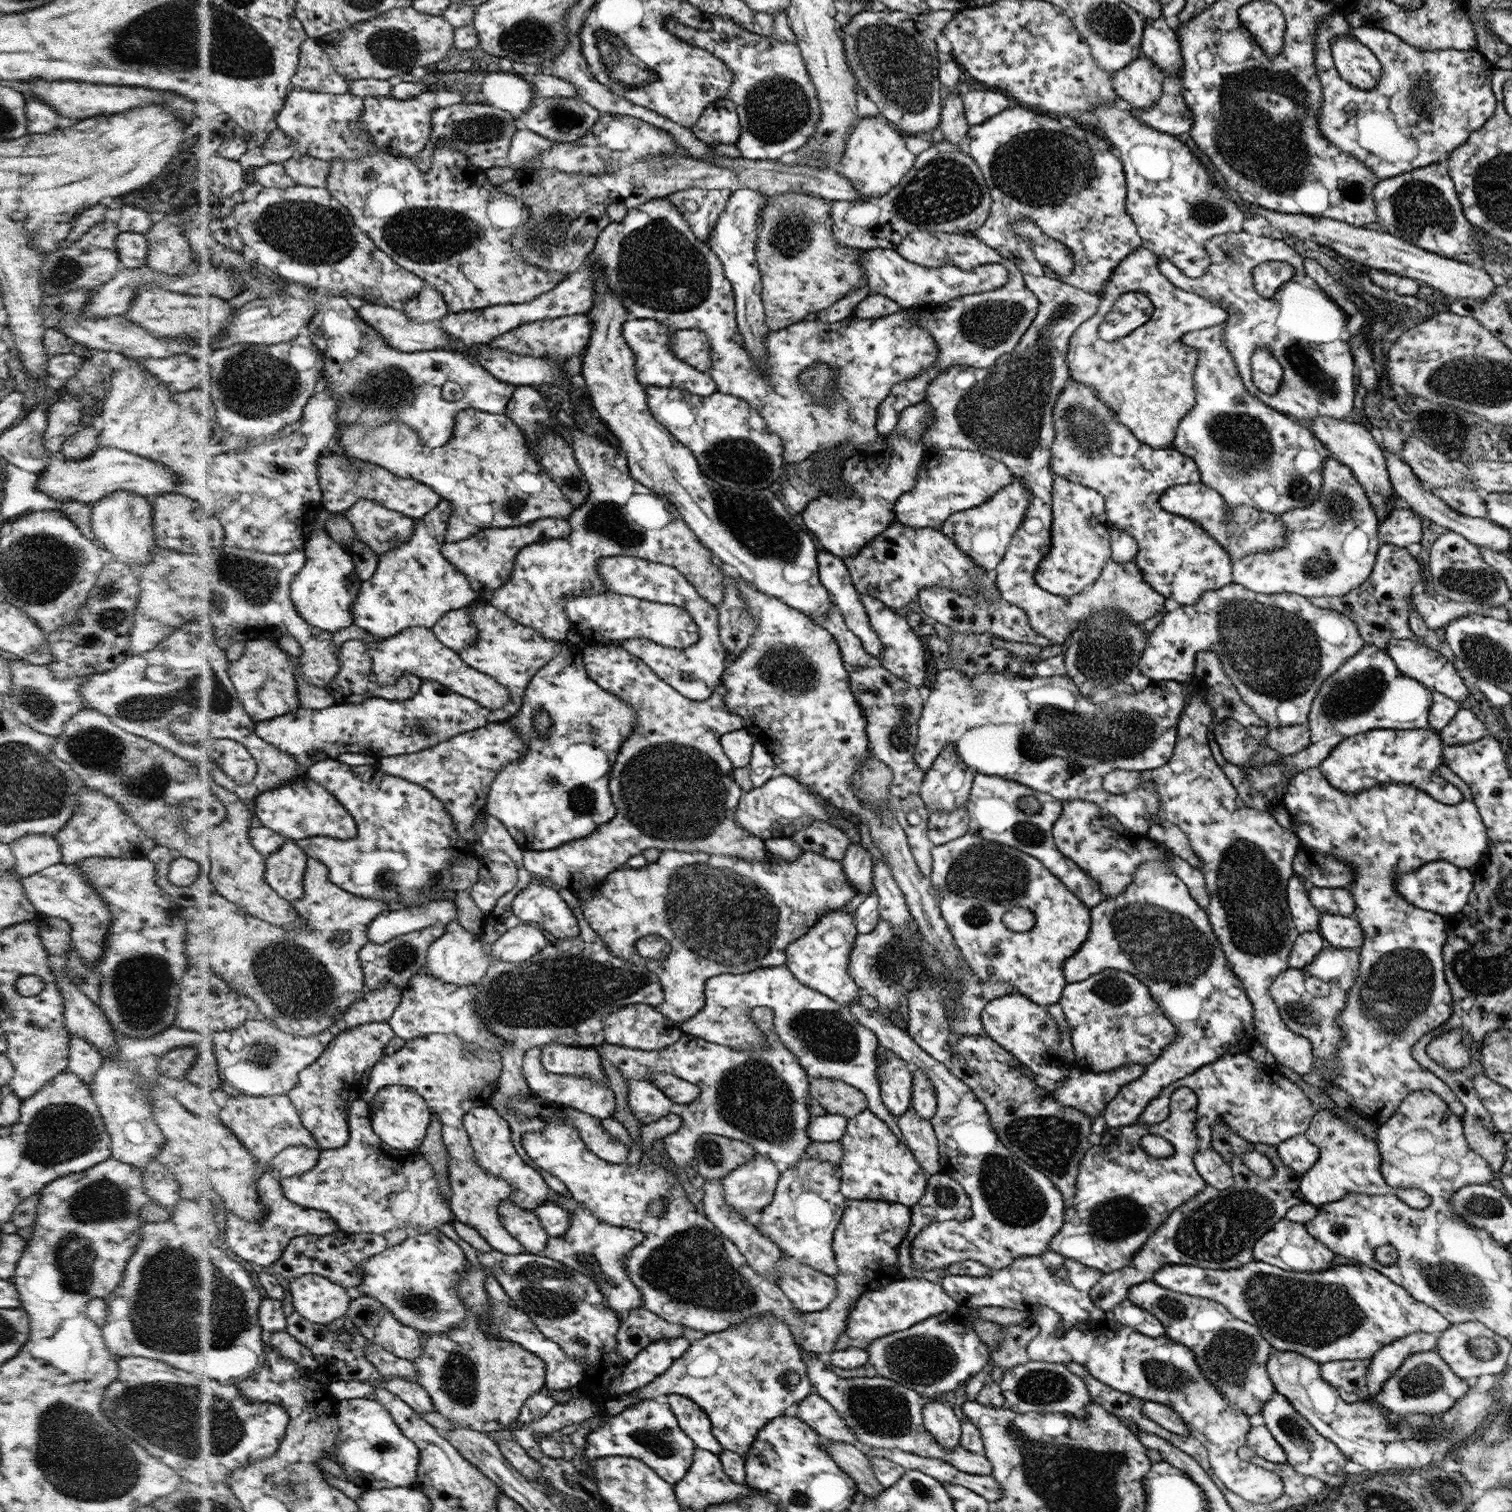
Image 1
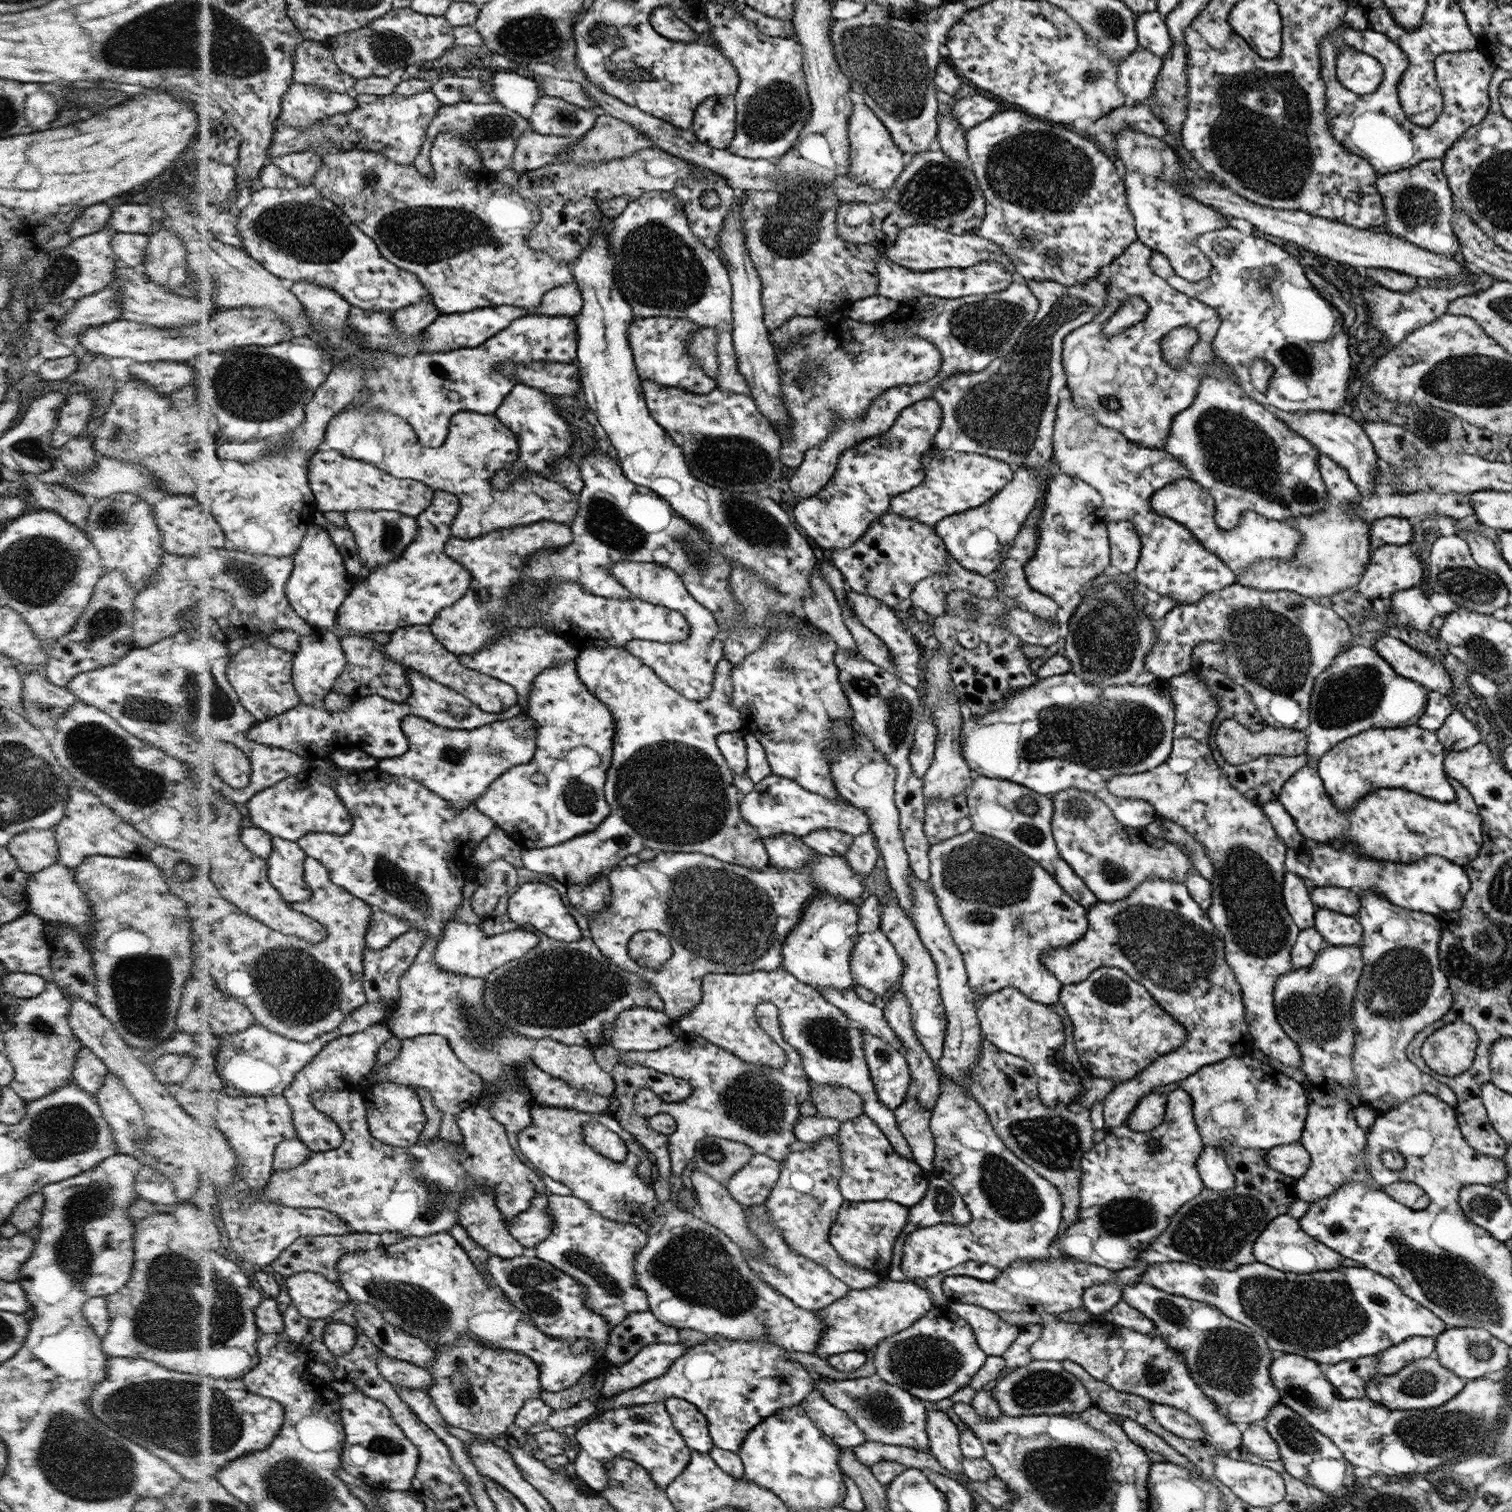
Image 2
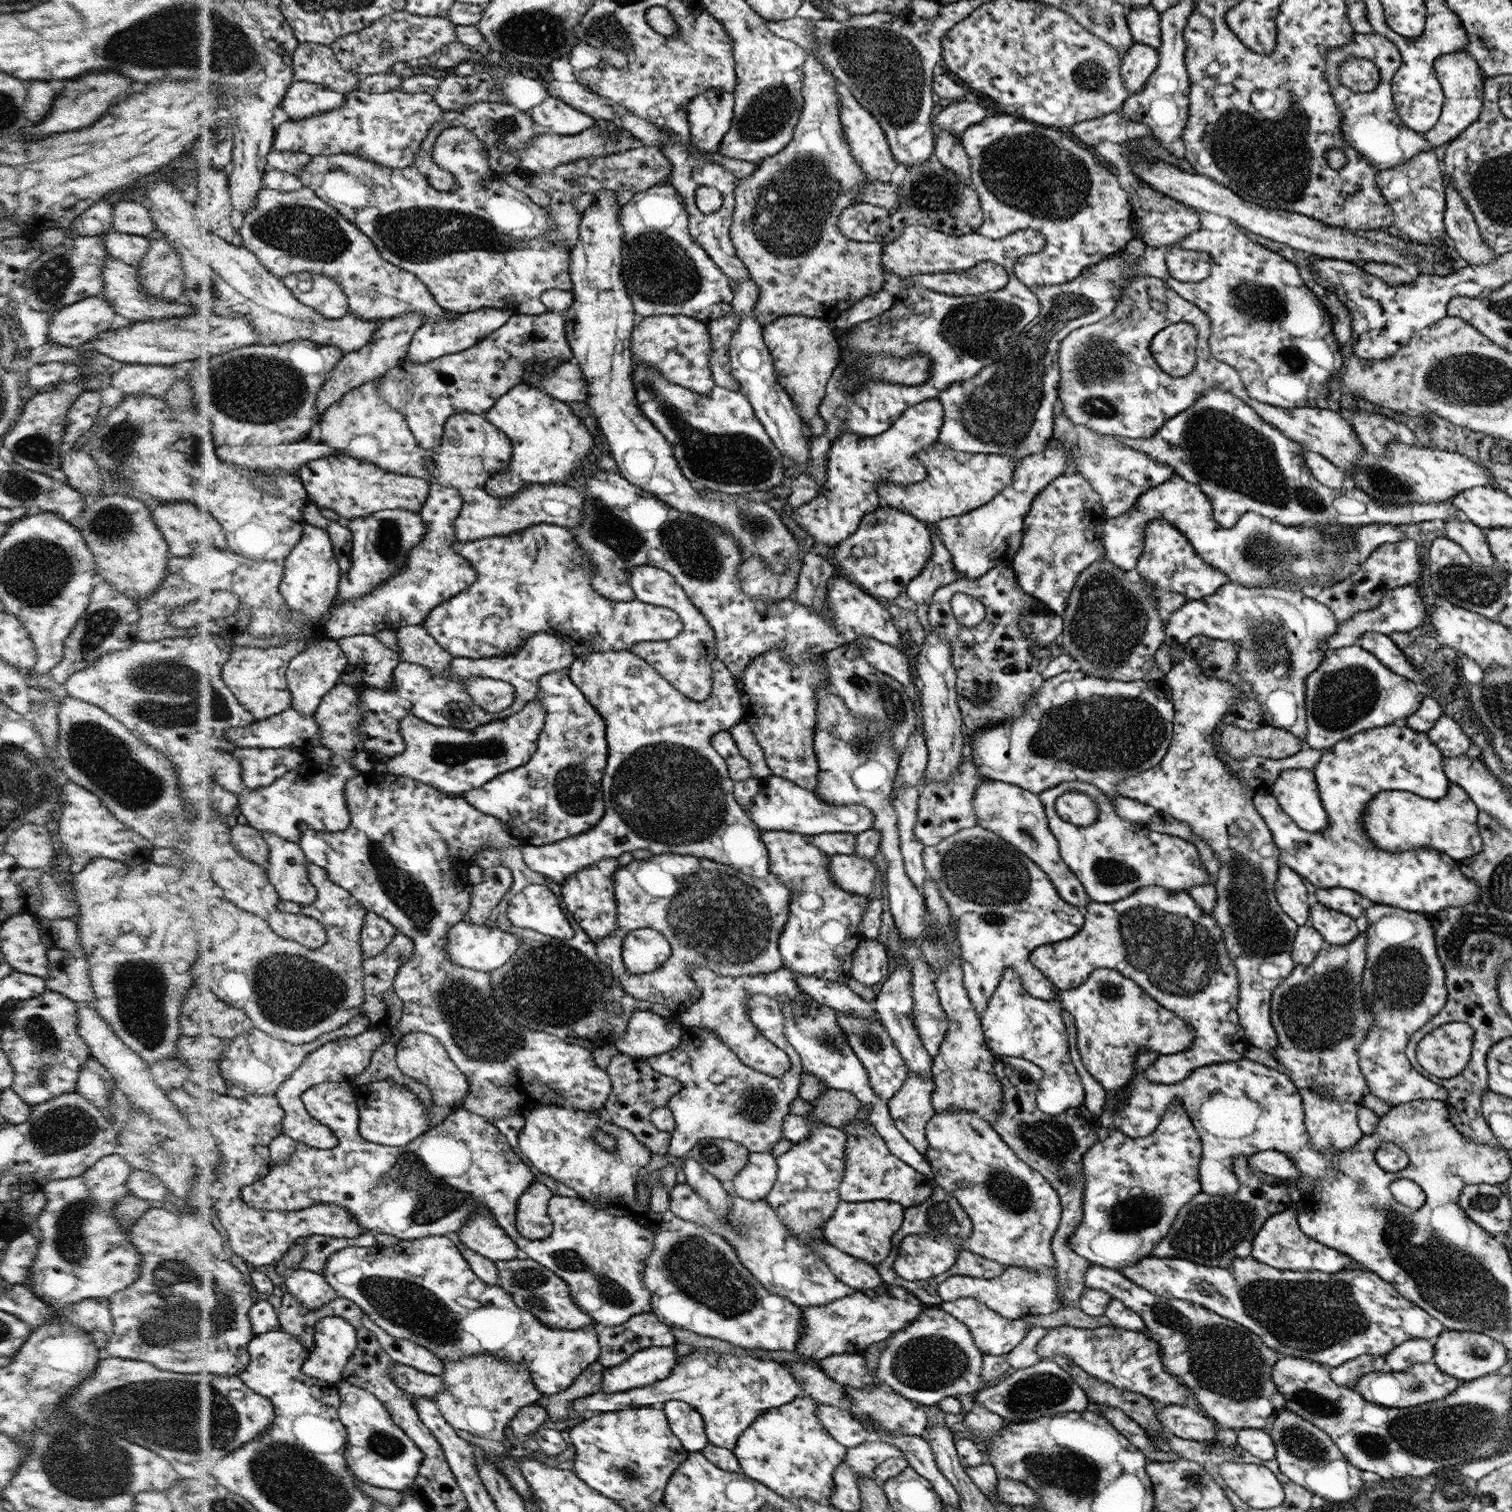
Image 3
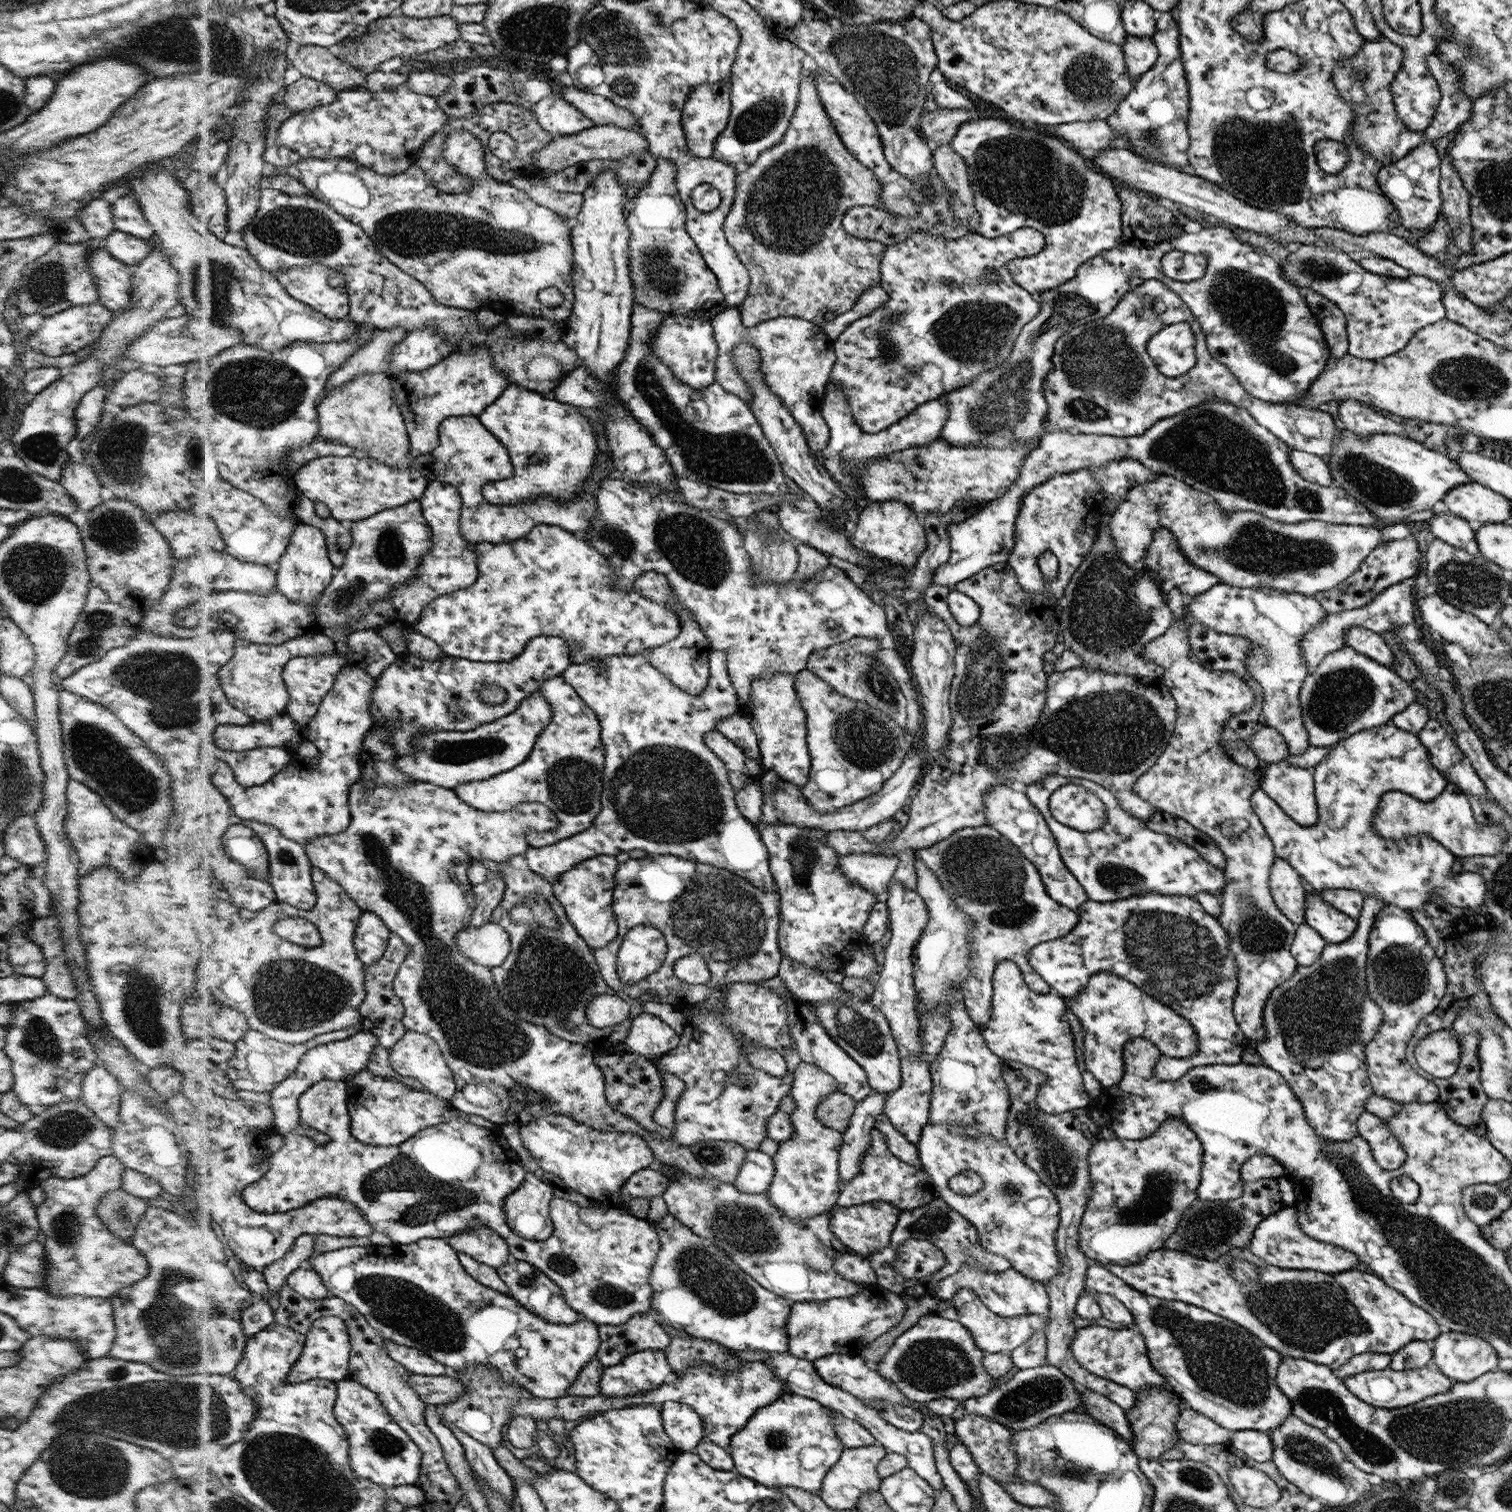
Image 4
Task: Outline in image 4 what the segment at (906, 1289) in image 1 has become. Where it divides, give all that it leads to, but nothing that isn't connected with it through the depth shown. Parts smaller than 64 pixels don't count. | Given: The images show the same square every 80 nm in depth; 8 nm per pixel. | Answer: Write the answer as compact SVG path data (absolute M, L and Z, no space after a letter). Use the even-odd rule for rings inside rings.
M876 1284L850 1297L792 1303L791 1316L787 1320L787 1333L790 1334L788 1351L811 1361L836 1353L859 1354L904 1318L907 1306L901 1295ZM806 1326L808 1329L800 1333Z

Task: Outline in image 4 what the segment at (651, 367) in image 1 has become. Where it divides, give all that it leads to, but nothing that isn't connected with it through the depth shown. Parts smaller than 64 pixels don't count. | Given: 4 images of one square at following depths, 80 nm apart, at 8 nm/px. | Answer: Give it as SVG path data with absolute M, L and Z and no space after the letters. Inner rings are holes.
M667 315L653 334L651 351L672 368L677 380L680 379L692 388L702 390L715 382L719 345L711 321L686 315Z

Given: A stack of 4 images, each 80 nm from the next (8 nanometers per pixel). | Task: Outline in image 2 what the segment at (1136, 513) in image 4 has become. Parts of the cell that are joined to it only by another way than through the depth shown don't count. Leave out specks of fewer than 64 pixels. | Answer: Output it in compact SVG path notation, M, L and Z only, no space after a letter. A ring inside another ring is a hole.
M1189 478L1175 480L1166 487L1160 488L1150 501L1151 509L1156 514L1171 517L1172 520L1183 524L1204 548L1215 552L1215 555L1235 574L1247 570L1257 560L1267 560L1273 556L1293 558L1297 554L1299 544L1303 542L1301 532L1289 523L1272 520L1271 517L1250 510L1243 512L1234 528L1230 530L1220 528L1215 520L1215 512L1218 510L1215 507L1215 497L1203 485ZM1390 516L1371 523L1372 550L1383 545L1408 544L1413 542L1413 521L1408 518ZM1110 521L1107 529L1111 545L1110 569L1129 573L1139 563L1141 538L1128 521Z

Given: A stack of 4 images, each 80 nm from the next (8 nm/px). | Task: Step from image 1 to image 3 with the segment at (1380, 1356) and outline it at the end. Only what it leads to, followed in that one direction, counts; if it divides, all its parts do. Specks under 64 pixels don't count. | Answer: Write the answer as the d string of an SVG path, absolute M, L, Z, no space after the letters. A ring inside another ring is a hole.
M1410 1339L1393 1348L1384 1355L1386 1369L1384 1372L1402 1372L1416 1364L1432 1361L1433 1341L1430 1339Z

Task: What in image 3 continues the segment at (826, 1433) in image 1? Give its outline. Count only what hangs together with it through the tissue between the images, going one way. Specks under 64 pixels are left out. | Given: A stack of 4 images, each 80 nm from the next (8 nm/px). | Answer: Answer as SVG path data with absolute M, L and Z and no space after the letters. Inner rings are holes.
M818 1403L817 1412L824 1428L847 1449L873 1439L871 1430L856 1420L848 1410Z

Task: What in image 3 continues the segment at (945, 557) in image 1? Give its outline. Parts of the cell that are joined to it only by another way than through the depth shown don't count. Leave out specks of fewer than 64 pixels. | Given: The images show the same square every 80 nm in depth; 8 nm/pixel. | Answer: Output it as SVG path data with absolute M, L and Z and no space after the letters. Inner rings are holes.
M883 505L866 515L858 530L850 538L832 548L831 554L838 560L837 568L841 566L846 570L852 584L856 584L857 587L863 586L878 598L882 597L886 601L895 602L902 599L900 595L902 590L907 588L907 584L927 566L932 551L934 551L934 541L932 541L931 529L926 523L912 516L911 513Z

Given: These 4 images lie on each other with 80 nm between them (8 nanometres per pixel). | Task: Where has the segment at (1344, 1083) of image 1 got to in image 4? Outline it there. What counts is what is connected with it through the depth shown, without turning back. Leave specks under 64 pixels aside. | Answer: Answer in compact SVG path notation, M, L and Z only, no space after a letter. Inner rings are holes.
M1286 760L1267 763L1260 787L1292 820L1312 826L1319 815L1314 772L1314 769L1291 765ZM1448 782L1440 796L1430 802L1416 800L1413 796L1396 790L1385 792L1379 810L1373 818L1373 827L1381 837L1395 841L1406 837L1430 835L1456 858L1499 854L1509 835L1498 823L1483 825L1476 822L1466 793L1452 782ZM1396 906L1381 908L1377 914L1370 936L1370 955L1367 957L1367 988L1372 1000L1383 1010L1383 1021L1374 1040L1365 1048L1372 1088L1375 1094L1394 1102L1432 1103L1440 1098L1437 1084L1424 1078L1408 1064L1406 1045L1413 1037L1416 1027L1425 1016L1436 1011L1447 989L1447 976L1443 962L1435 955L1428 944L1423 928L1410 916L1410 913Z

